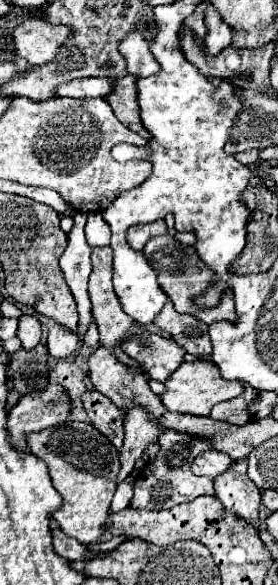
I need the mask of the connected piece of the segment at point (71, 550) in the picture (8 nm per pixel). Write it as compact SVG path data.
M51 521L51 533L53 533L53 547L55 547L55 551L63 557L63 559L67 559L67 561L79 561L79 559L93 559L93 557L97 557L97 555L107 555L105 551L101 551L101 553L97 553L97 551L91 551L89 549L89 545L83 545L83 543L79 543L77 539L71 539L71 537L67 537L61 529L59 529L59 525L55 523L55 521Z

